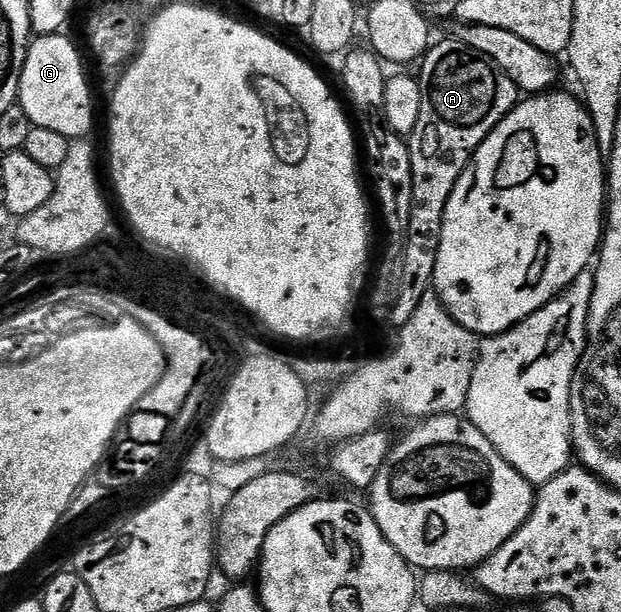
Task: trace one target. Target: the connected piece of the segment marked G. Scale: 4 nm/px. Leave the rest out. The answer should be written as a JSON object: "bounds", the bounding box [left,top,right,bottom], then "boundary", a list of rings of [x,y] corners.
{"bounds":[17,32,93,140],"boundary":[[[59,32],[40,35],[30,43],[17,102],[33,126],[48,128],[70,140],[83,140],[93,126],[93,104],[81,58],[65,36]]]}

